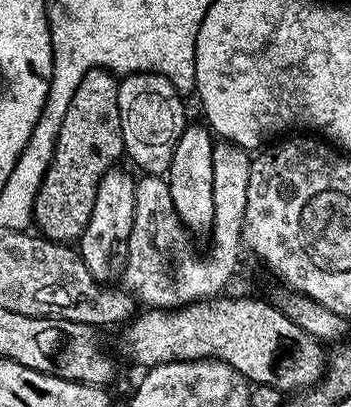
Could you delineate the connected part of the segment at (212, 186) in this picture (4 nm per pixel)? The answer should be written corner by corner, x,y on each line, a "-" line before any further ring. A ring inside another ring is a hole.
189,122
185,126
182,137
178,137
178,145
174,145
174,157
170,157
170,165
166,172
170,201
174,201
174,209
193,236
199,237
213,230
216,222
216,153
214,135
203,122

